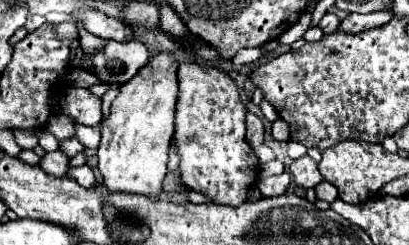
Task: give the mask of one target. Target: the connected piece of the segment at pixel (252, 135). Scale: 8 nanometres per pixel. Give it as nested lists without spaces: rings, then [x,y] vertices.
[[[248,112],[246,116],[246,138],[252,148],[258,148],[264,142],[264,124],[252,112]]]

